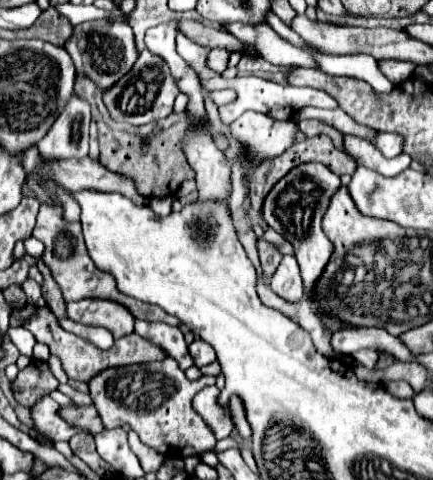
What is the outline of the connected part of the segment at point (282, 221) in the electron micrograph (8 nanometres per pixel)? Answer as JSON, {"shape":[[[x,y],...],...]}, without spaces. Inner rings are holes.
{"shape":[[[303,163],[295,169],[291,169],[269,191],[269,195],[263,201],[261,215],[263,215],[265,223],[271,229],[275,229],[277,233],[281,233],[283,237],[287,237],[287,241],[295,249],[293,255],[299,263],[305,295],[309,299],[313,299],[315,289],[317,289],[317,281],[323,275],[323,269],[327,267],[327,261],[331,259],[331,253],[333,253],[333,245],[321,229],[321,219],[323,219],[323,213],[327,211],[331,195],[339,189],[339,185],[341,185],[339,177],[327,165],[323,165],[323,163]]]}

